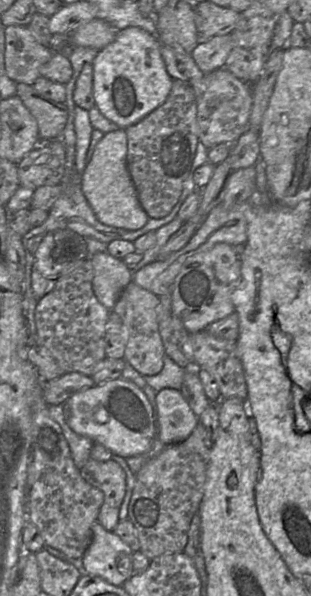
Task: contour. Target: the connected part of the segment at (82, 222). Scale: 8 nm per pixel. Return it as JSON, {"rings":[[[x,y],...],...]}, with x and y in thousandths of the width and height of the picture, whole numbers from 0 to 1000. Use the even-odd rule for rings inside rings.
{"rings":[[[254,126],[232,128],[225,134],[209,141],[212,148],[212,178],[215,178],[215,190],[219,190],[219,200],[212,205],[212,213],[199,220],[196,227],[183,232],[164,233],[164,235],[193,235],[209,247],[212,253],[212,273],[209,273],[209,284],[206,284],[206,295],[203,304],[196,309],[199,314],[199,326],[196,329],[180,336],[180,339],[164,347],[151,367],[125,379],[100,383],[71,399],[71,409],[80,418],[80,431],[84,431],[84,445],[80,445],[80,463],[71,471],[71,493],[74,493],[74,527],[80,534],[87,535],[87,584],[96,581],[116,579],[116,545],[113,545],[113,520],[119,513],[122,502],[113,498],[103,485],[100,477],[100,465],[103,465],[103,451],[106,443],[113,438],[113,426],[116,421],[135,404],[135,401],[164,389],[196,386],[196,384],[225,384],[238,389],[257,393],[267,398],[293,398],[302,399],[322,406],[331,408],[354,408],[363,403],[402,403],[431,406],[441,399],[463,394],[466,391],[479,388],[502,388],[514,381],[540,376],[550,369],[556,369],[585,341],[592,336],[624,320],[630,320],[637,315],[630,314],[624,304],[621,304],[621,289],[646,277],[659,275],[669,268],[666,265],[666,253],[669,250],[640,237],[633,242],[633,250],[627,252],[627,262],[621,265],[621,272],[608,287],[608,292],[598,299],[598,302],[588,305],[588,319],[585,326],[566,341],[566,344],[553,349],[547,357],[514,367],[489,367],[479,366],[473,374],[450,384],[434,388],[415,388],[389,383],[367,383],[344,378],[328,376],[312,364],[305,362],[296,349],[289,347],[286,341],[280,339],[280,334],[273,332],[260,314],[257,314],[257,304],[260,297],[254,295],[244,275],[241,275],[241,262],[244,262],[244,223],[238,215],[238,198],[241,198],[241,180],[244,174],[235,168],[235,154],[241,149],[241,139],[248,136]]]}

